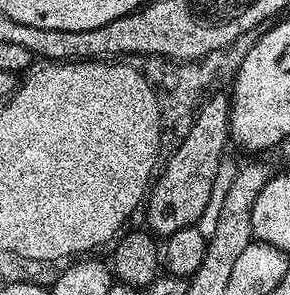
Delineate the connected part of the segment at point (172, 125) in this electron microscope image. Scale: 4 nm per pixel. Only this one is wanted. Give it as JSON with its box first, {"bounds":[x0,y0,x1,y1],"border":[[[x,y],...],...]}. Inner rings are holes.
{"bounds":[137,33,255,140],"border":[[[253,33],[241,34],[232,44],[206,54],[203,58],[196,58],[193,62],[180,62],[153,56],[142,56],[137,59],[138,71],[147,78],[158,96],[158,104],[162,107],[162,125],[169,137],[171,134],[174,140],[180,140],[188,136],[198,109],[206,103],[211,94],[222,88],[225,82],[226,85],[233,83],[238,76],[239,68],[244,64],[244,56],[248,56],[255,41]]]}

